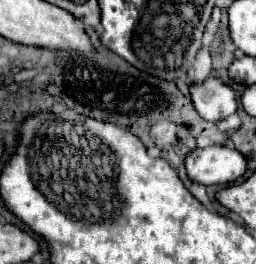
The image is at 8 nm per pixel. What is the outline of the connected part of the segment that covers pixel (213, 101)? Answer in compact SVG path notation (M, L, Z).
M206 78L190 84L190 96L198 114L210 122L224 120L238 108L234 90L220 78Z

